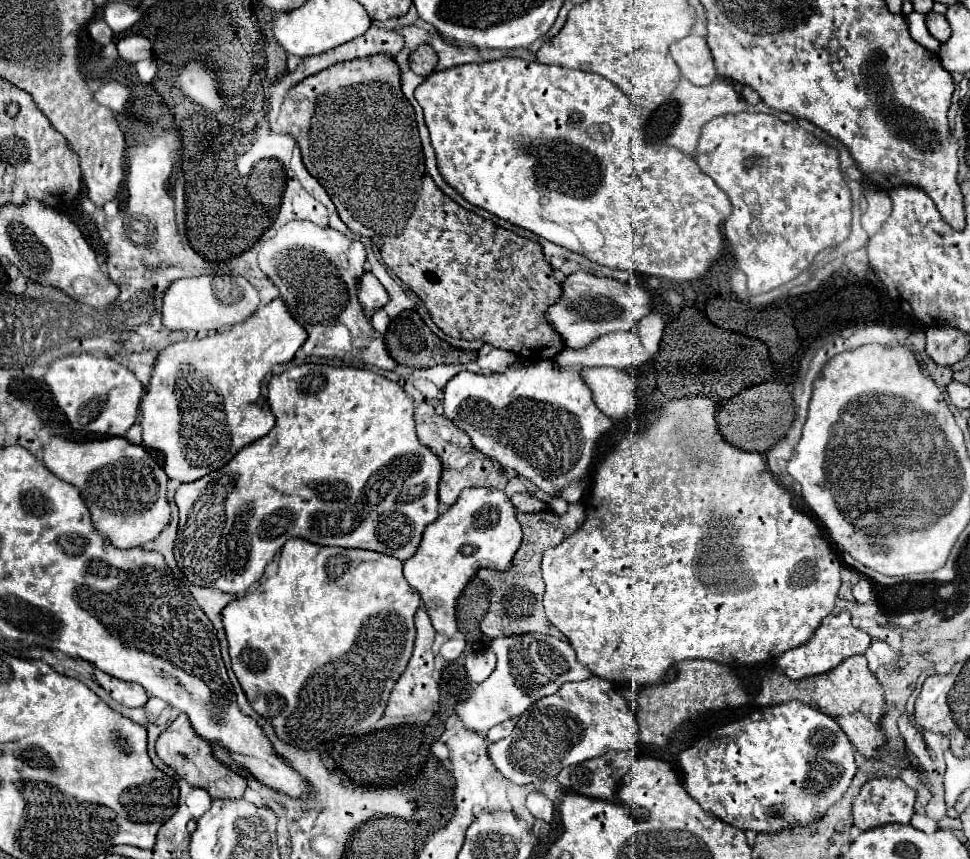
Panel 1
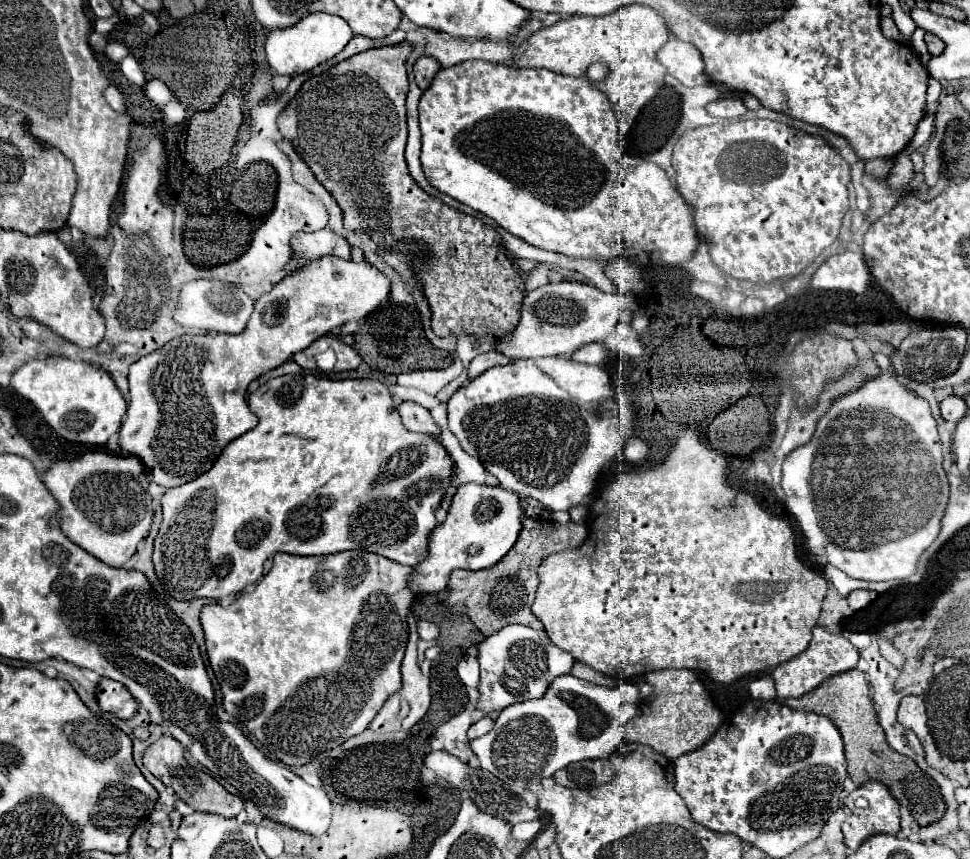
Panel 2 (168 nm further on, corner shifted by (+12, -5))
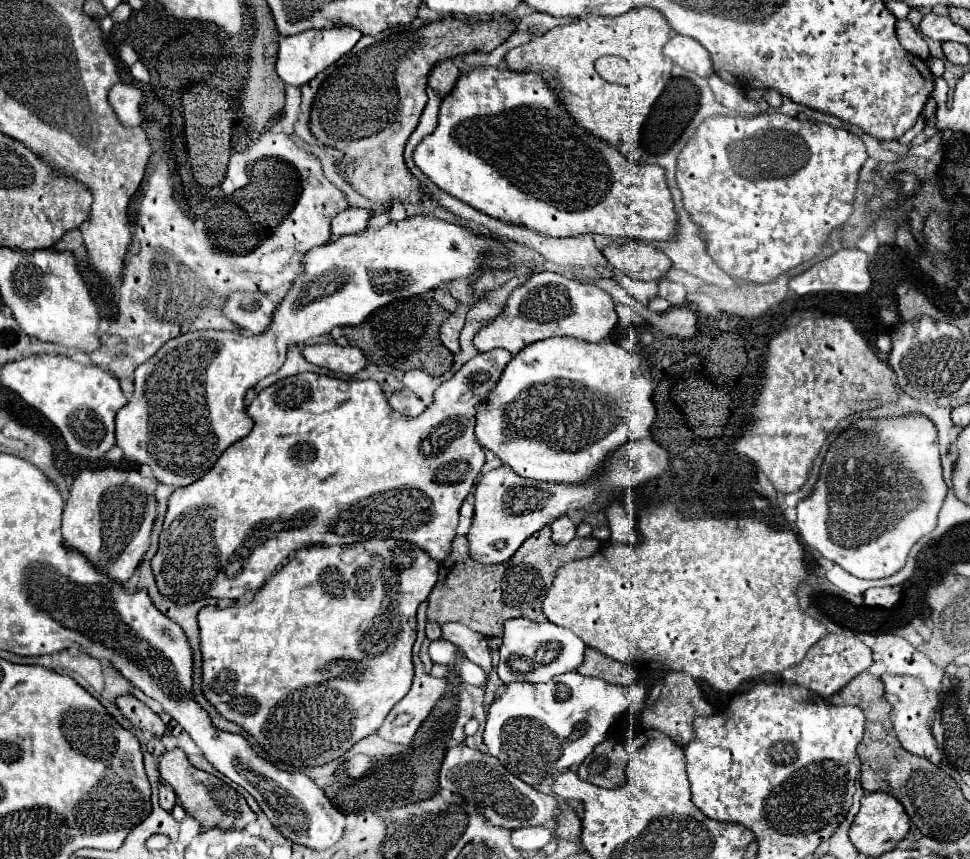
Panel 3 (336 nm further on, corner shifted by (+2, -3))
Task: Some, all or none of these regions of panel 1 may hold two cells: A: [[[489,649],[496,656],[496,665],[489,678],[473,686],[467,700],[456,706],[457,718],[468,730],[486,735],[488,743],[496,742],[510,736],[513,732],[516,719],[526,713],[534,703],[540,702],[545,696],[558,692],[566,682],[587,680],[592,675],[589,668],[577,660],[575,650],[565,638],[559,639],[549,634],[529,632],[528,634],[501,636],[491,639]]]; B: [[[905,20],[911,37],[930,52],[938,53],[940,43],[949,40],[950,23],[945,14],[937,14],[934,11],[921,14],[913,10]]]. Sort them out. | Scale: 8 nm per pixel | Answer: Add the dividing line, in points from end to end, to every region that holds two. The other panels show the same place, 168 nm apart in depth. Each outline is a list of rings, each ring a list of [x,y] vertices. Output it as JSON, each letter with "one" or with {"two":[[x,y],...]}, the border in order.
{"A":{"two":[[515,719],[509,718],[493,725],[486,734]]},"B":{"two":[[927,14],[926,25],[928,32],[939,43]]}}

